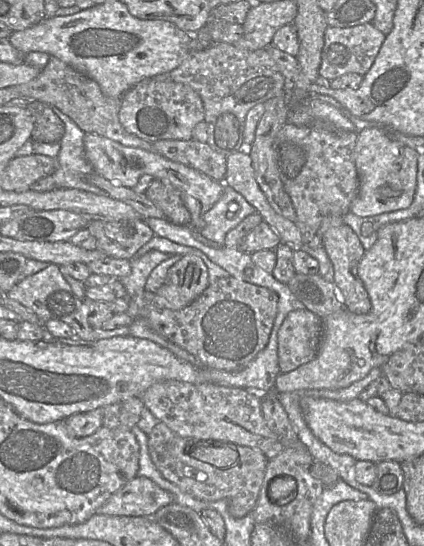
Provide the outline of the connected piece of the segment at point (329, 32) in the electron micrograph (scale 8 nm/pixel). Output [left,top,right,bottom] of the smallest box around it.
[320,23,385,81]

